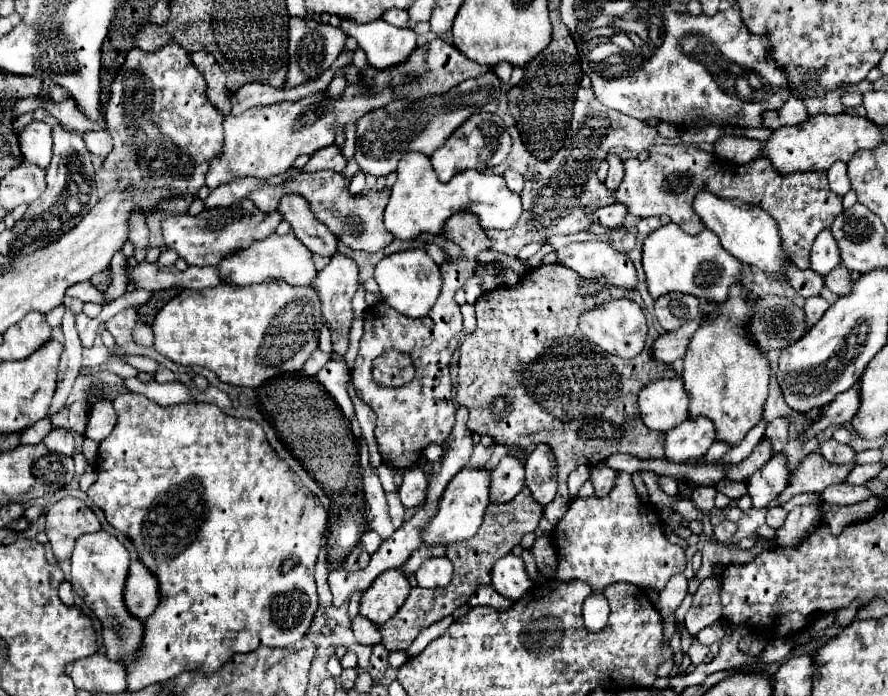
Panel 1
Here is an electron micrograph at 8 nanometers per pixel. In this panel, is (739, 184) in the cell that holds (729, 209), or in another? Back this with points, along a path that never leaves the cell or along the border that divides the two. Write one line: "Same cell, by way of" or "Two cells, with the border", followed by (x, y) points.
Two cells, with the border (705, 229), (704, 222), (696, 214), (693, 207), (696, 194), (699, 194), (702, 190), (723, 199), (742, 200), (742, 202), (759, 206), (770, 215)

